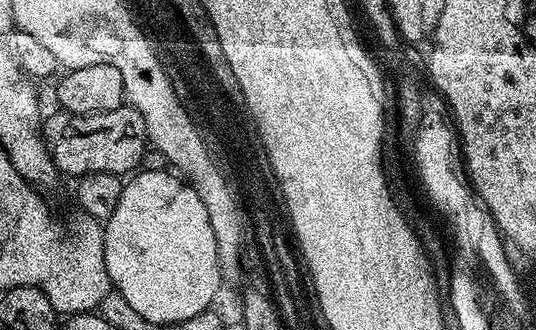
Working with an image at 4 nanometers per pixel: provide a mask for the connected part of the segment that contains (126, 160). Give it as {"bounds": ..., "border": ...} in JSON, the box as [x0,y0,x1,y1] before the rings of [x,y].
{"bounds":[42,106,146,178],"border":[[[131,106],[115,108],[109,112],[89,112],[87,116],[76,116],[73,112],[56,110],[42,124],[42,135],[57,173],[64,172],[71,178],[79,178],[91,172],[123,177],[141,167],[140,159],[146,149],[144,119]]]}

